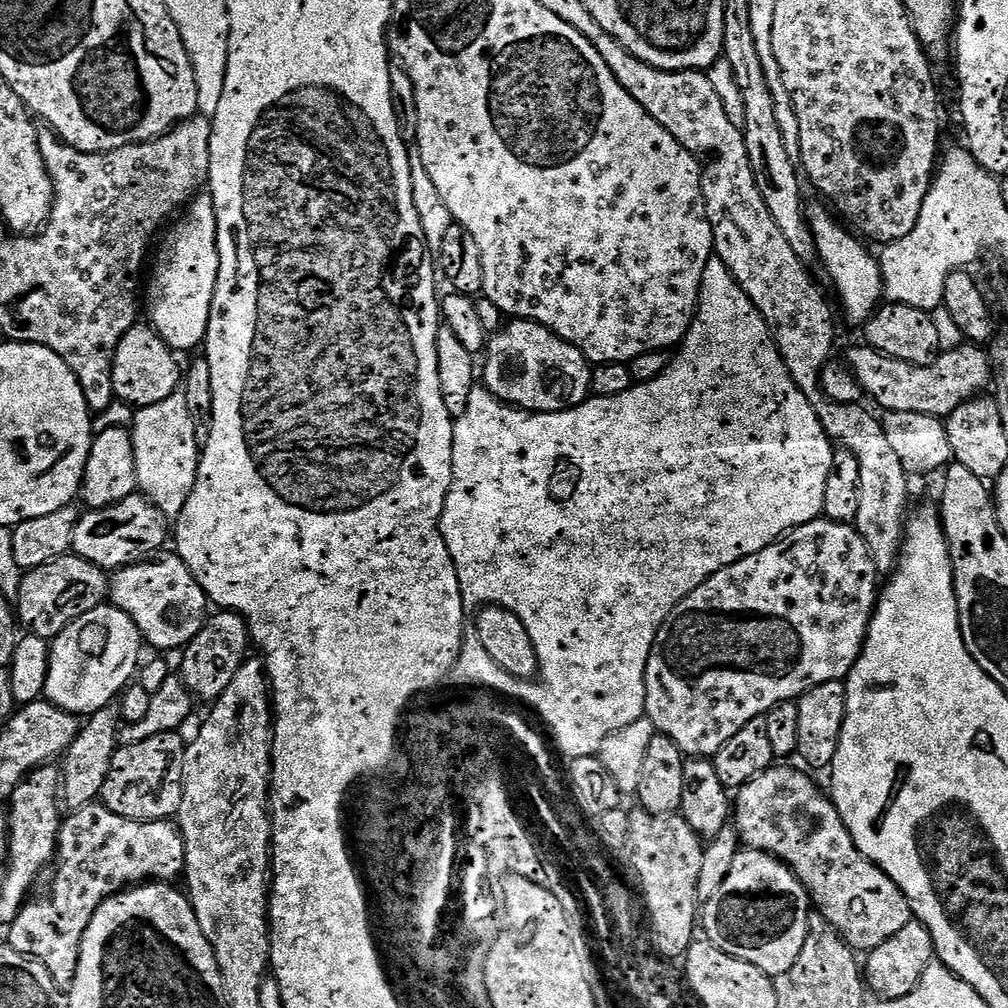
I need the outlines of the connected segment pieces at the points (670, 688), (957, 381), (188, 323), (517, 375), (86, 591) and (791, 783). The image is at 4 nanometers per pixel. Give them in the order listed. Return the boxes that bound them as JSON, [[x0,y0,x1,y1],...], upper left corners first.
[[644,520,878,758],[846,342,994,418],[147,194,218,354],[482,319,590,412],[14,554,110,641],[734,768,913,954]]

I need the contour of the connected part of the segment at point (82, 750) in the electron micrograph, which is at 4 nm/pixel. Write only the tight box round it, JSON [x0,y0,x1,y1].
[60,706,121,810]

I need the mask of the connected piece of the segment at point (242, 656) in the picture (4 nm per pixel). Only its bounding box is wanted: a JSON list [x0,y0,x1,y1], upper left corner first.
[178,610,250,702]

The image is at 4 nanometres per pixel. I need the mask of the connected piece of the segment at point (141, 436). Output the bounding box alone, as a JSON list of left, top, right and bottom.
[130,390,202,516]

